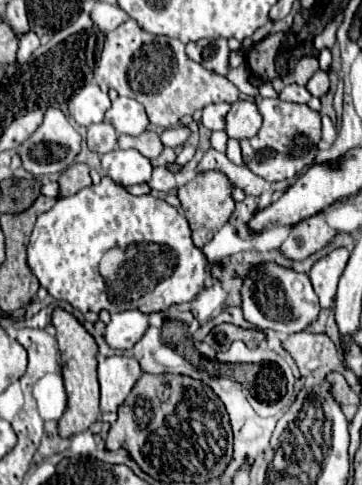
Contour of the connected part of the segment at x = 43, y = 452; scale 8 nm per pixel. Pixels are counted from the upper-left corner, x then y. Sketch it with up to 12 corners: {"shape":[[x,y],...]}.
{"shape":[[45,423],[35,463],[53,453],[65,451],[69,439],[59,437],[57,423]]}

